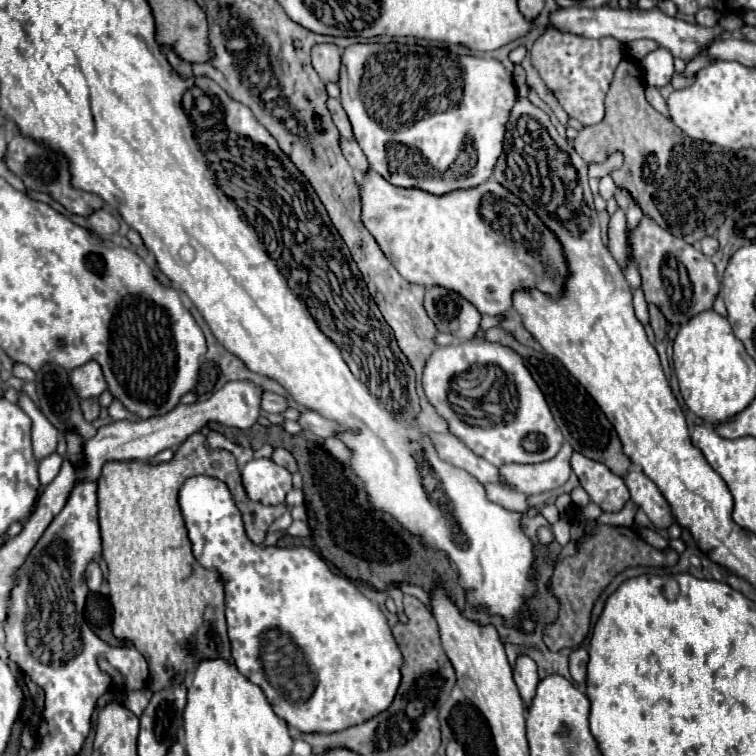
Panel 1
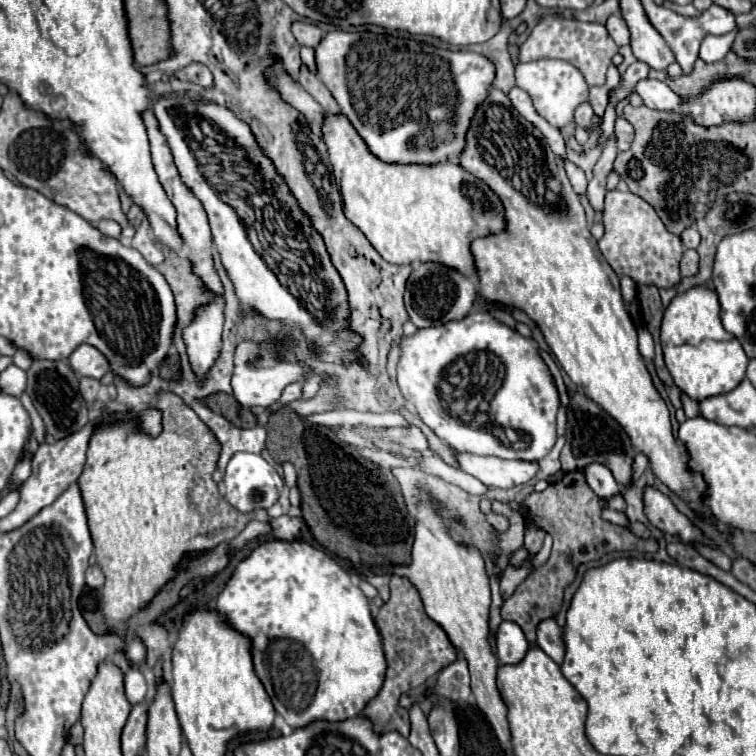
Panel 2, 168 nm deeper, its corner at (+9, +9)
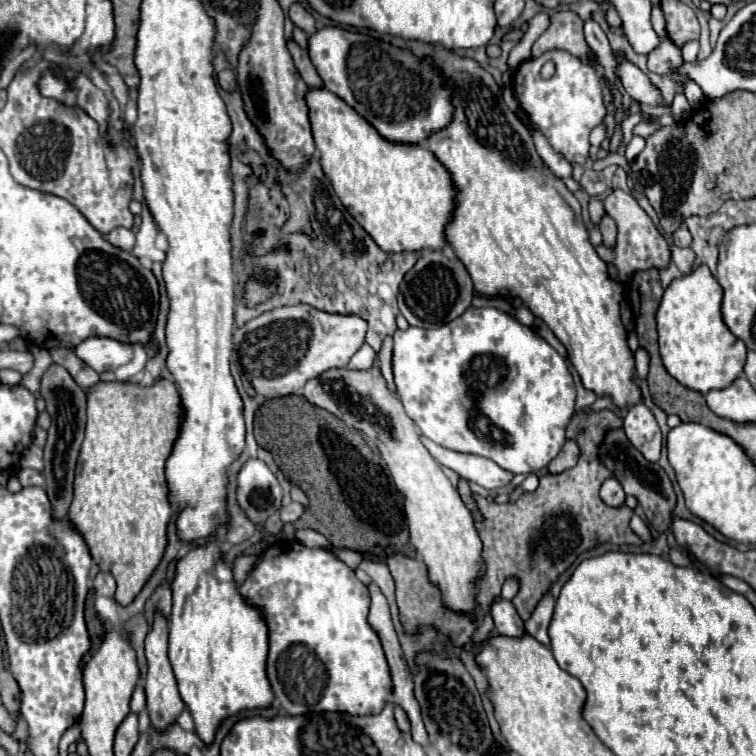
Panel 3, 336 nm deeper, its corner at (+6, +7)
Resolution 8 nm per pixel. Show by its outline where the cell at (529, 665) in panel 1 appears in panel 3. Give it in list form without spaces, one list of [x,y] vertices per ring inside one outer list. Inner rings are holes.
[[[506,599],[494,601],[490,613],[494,619],[494,627],[500,635],[520,637],[524,633],[524,621],[520,619],[520,615],[516,613],[516,609],[510,601],[506,601]]]

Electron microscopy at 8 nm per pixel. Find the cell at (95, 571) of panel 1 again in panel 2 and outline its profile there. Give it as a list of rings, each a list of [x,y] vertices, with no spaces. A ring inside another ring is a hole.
[[[93,565],[93,567],[87,569],[87,585],[89,585],[91,589],[101,589],[101,587],[103,587],[103,581],[105,581],[103,571],[101,571],[97,565]]]

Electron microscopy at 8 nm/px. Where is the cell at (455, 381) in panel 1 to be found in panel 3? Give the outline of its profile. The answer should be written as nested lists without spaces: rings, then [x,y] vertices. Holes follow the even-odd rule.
[[[468,307],[464,311],[464,315],[460,315],[458,319],[442,325],[440,329],[422,329],[422,327],[408,327],[406,331],[396,331],[394,333],[394,349],[392,349],[392,371],[394,371],[394,385],[396,391],[400,395],[400,401],[406,409],[406,415],[420,427],[422,435],[432,439],[434,443],[452,449],[452,451],[460,451],[460,453],[474,453],[474,455],[482,455],[492,459],[494,463],[498,463],[502,469],[518,475],[518,473],[534,473],[544,469],[562,449],[566,437],[566,425],[574,413],[574,401],[576,401],[576,387],[574,387],[574,379],[568,371],[566,361],[558,355],[558,351],[554,347],[550,347],[532,327],[522,325],[520,321],[512,319],[512,315],[494,309],[494,307]]]

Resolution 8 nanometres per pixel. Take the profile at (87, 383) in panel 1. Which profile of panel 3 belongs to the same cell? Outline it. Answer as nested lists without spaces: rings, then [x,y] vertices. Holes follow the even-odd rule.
[[[90,337],[82,341],[74,351],[86,365],[102,373],[102,371],[114,371],[126,365],[132,359],[134,345],[122,343],[110,337]]]

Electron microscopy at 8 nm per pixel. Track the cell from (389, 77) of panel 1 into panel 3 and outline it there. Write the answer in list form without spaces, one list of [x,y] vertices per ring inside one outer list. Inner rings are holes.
[[[322,27],[314,35],[308,37],[308,53],[310,59],[322,77],[322,83],[328,91],[342,97],[348,105],[352,105],[370,125],[378,129],[382,137],[396,143],[420,143],[430,133],[446,127],[452,117],[452,99],[450,91],[444,87],[444,79],[440,77],[440,69],[432,65],[428,59],[414,57],[410,51],[402,51],[392,47],[390,43],[378,41],[370,35],[346,31],[342,27]]]

